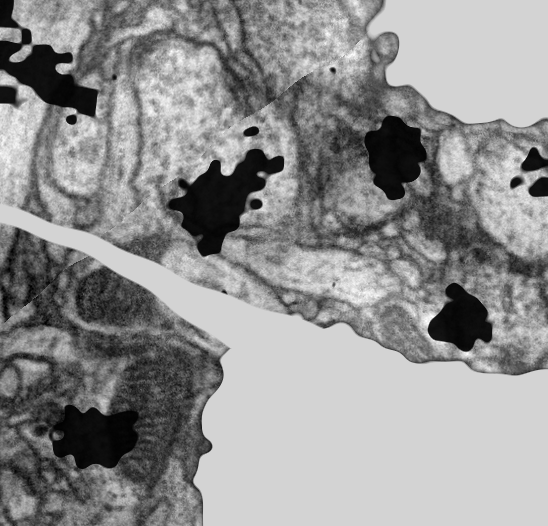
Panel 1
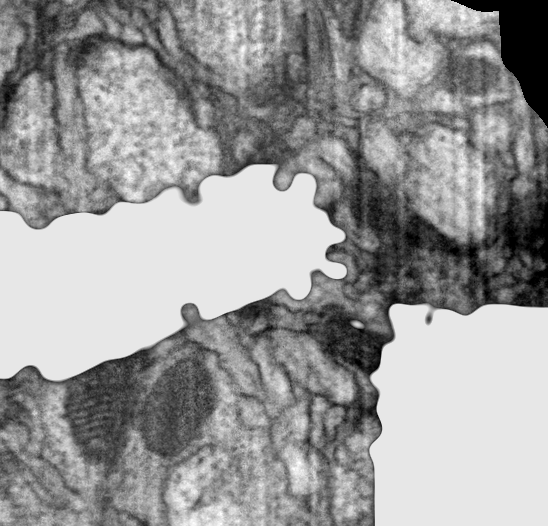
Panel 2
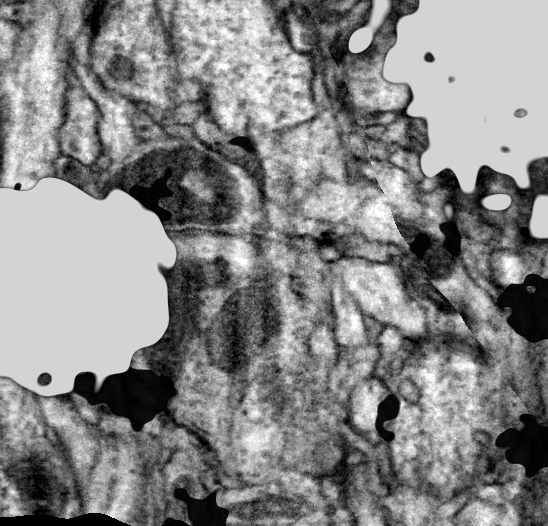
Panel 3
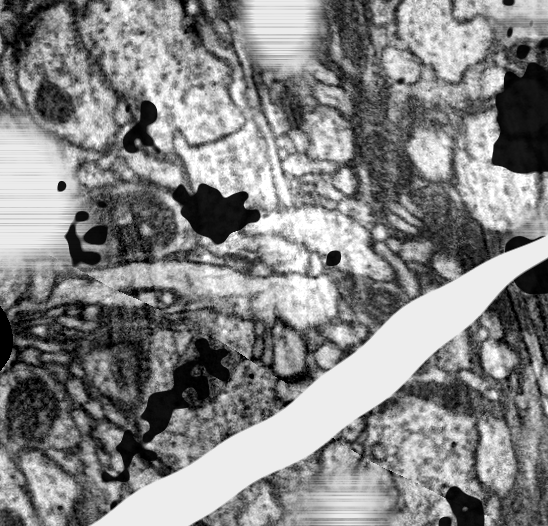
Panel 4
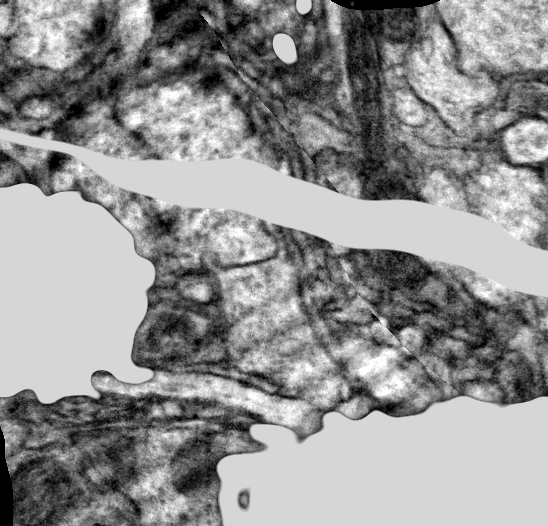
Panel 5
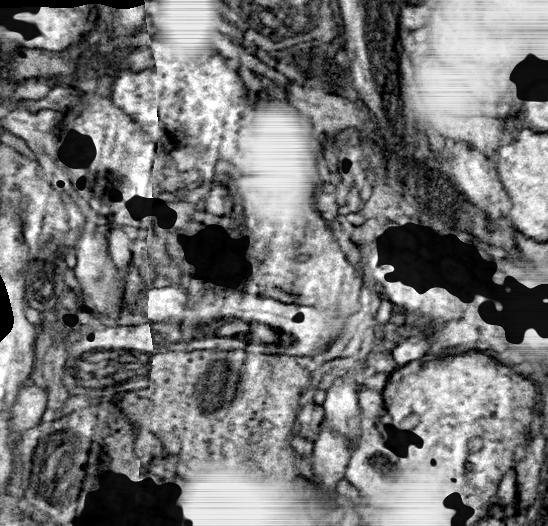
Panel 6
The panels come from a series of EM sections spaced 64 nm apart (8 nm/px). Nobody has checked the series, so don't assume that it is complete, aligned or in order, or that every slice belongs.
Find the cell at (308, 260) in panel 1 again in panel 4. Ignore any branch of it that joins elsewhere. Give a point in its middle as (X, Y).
(328, 233)

